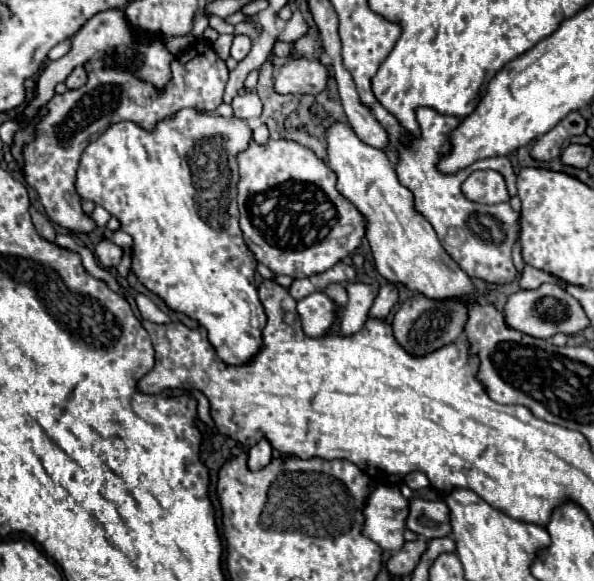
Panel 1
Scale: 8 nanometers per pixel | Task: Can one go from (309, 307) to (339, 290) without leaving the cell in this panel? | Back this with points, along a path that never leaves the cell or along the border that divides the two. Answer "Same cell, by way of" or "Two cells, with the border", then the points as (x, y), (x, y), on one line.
Two cells, with the border (323, 292), (325, 295), (327, 295), (327, 297), (329, 297), (329, 299), (332, 299), (334, 301), (336, 307)

